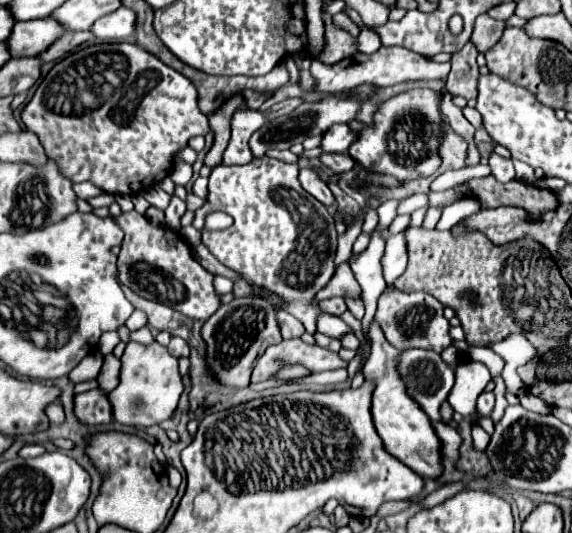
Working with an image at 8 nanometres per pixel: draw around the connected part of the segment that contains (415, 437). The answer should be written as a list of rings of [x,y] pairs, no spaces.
[[[372,322],[372,326],[370,326],[370,338],[372,338],[372,354],[364,366],[364,376],[376,380],[376,390],[372,396],[372,416],[374,416],[374,426],[384,442],[384,448],[392,456],[396,456],[400,462],[410,466],[422,478],[436,480],[442,474],[440,438],[436,436],[428,414],[424,414],[424,410],[420,410],[418,402],[408,398],[408,392],[404,390],[404,380],[400,378],[400,372],[396,370],[400,350],[392,348],[386,342],[386,338],[376,322]]]

